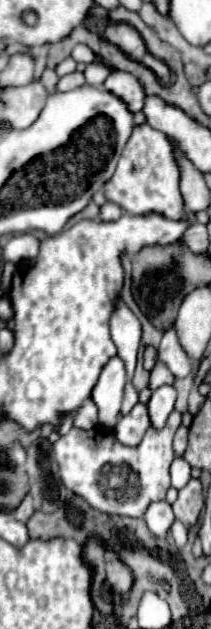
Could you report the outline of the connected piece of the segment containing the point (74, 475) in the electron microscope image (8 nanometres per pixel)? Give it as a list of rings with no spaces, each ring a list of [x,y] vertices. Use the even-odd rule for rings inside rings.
[[[173,412],[163,430],[149,428],[143,442],[135,448],[123,446],[109,428],[71,428],[53,444],[53,454],[59,464],[59,480],[99,512],[143,518],[143,512],[149,508],[149,504],[165,500],[165,494],[171,486],[169,466],[175,458],[171,442],[179,426],[181,414]]]

